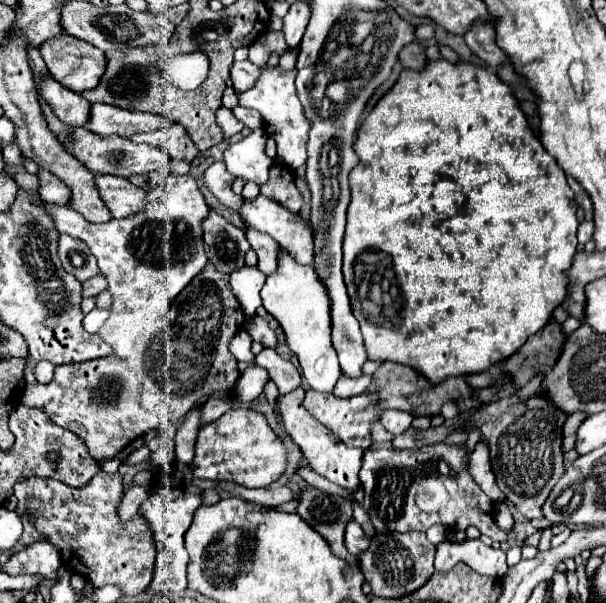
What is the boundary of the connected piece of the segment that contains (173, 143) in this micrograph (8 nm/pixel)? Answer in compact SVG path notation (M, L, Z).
M170 124L166 128L158 128L154 132L138 132L130 136L132 142L144 142L150 146L158 146L164 152L170 154L172 160L186 160L190 162L192 158L198 156L198 148L192 144L188 132L180 124Z

